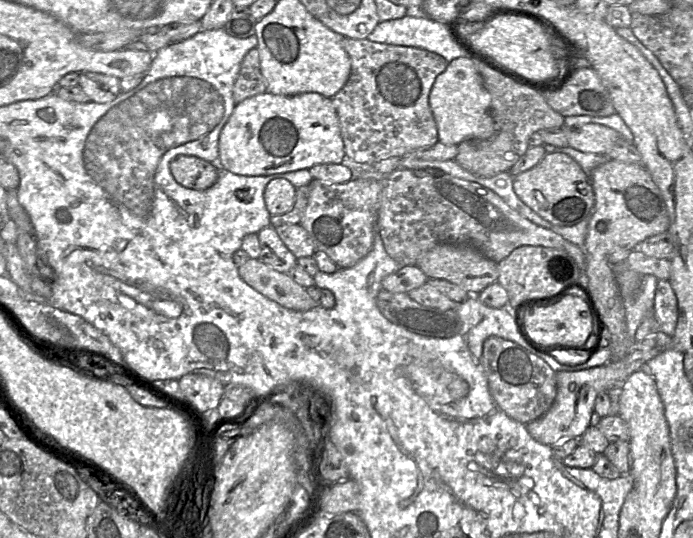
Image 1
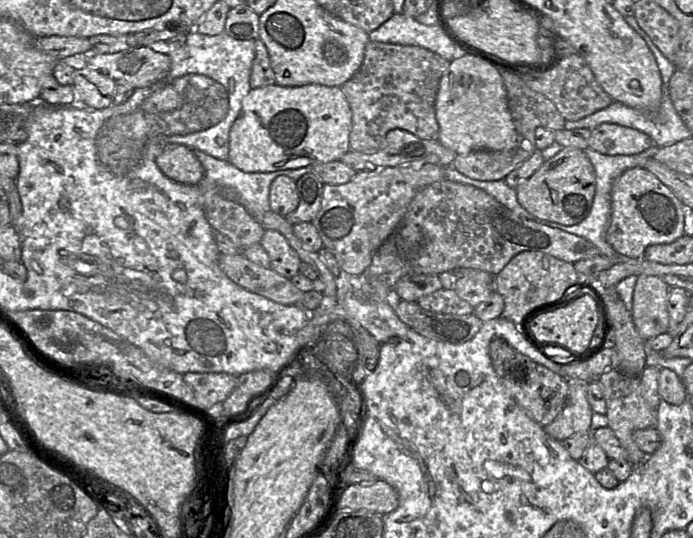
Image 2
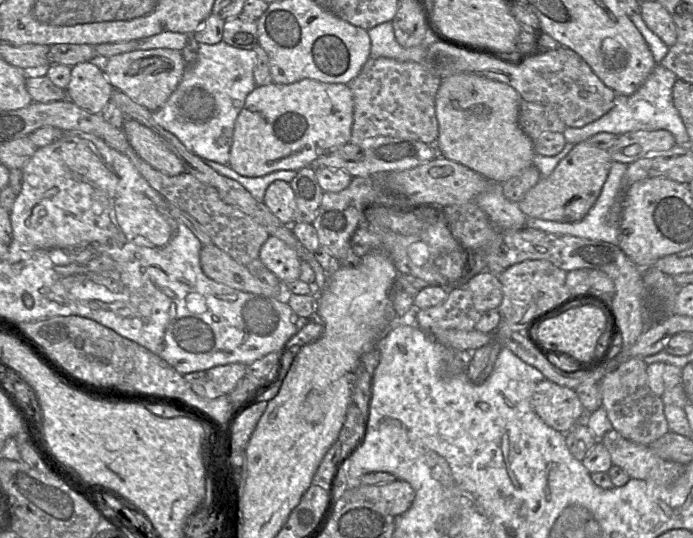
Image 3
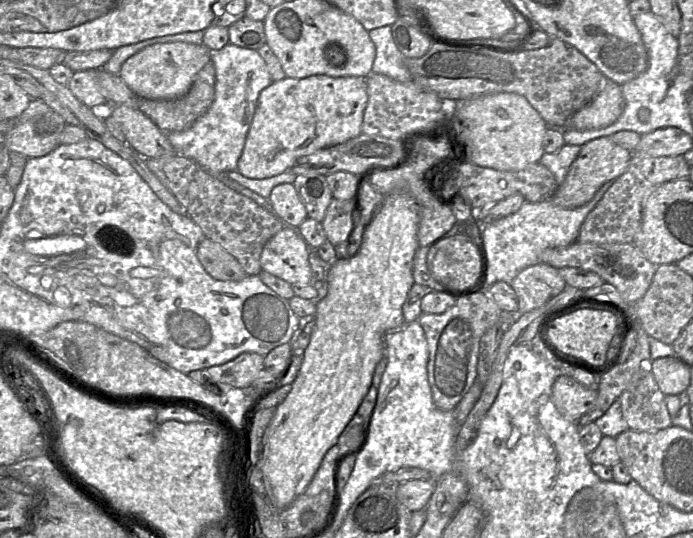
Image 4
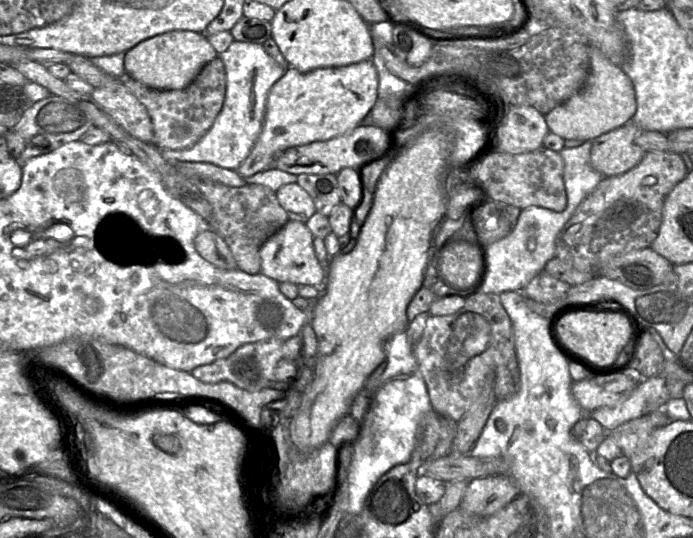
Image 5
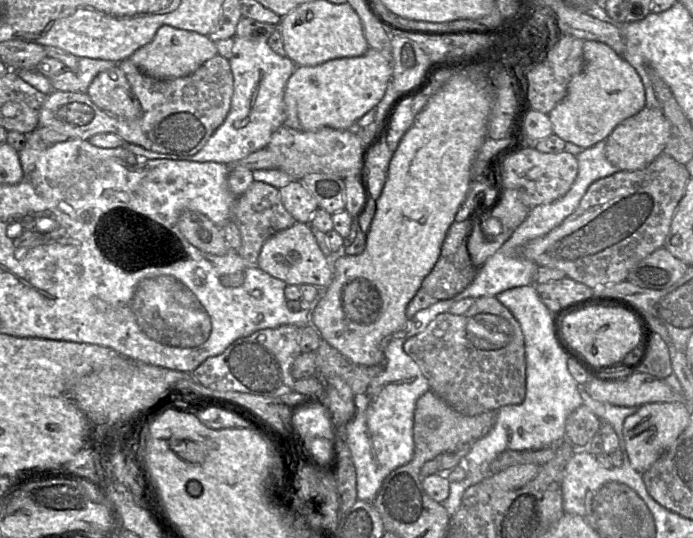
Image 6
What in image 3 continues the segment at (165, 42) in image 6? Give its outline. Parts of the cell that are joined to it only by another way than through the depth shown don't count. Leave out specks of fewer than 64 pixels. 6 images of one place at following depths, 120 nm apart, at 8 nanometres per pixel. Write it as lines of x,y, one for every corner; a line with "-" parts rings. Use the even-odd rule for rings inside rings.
155,48
132,50
102,59
102,68
114,89
150,111
161,108
180,83
186,62
179,50

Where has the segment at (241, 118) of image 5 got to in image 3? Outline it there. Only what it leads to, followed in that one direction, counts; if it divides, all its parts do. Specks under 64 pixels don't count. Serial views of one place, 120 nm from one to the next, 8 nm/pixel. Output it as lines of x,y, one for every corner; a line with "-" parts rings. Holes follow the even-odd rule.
223,40
217,44
200,43
196,62
186,66
177,88
161,108
153,111
153,119
217,173
237,181
256,201
263,202
265,191
272,182
290,183
298,171
281,170
260,177
245,177
228,165
236,118
246,97
256,87
254,67
253,49
236,48

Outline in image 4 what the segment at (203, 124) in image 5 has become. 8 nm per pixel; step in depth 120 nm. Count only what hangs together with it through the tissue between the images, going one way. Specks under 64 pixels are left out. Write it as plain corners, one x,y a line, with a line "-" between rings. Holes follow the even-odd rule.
209,61
199,71
192,87
184,96
171,100
139,98
138,109
165,133
184,131
213,103
215,81
215,67

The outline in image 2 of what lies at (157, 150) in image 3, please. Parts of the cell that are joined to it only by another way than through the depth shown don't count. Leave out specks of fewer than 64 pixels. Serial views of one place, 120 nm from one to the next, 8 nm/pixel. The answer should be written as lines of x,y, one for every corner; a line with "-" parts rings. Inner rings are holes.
168,144
156,157
156,164
169,179
180,184
197,185
205,170
193,150
183,144

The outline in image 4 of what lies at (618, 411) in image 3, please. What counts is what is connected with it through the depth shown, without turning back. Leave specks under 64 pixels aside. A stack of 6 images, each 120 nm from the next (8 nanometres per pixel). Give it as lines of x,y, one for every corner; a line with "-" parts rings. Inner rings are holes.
650,363
632,376
619,401
630,430
657,431
672,425
665,395
650,371

